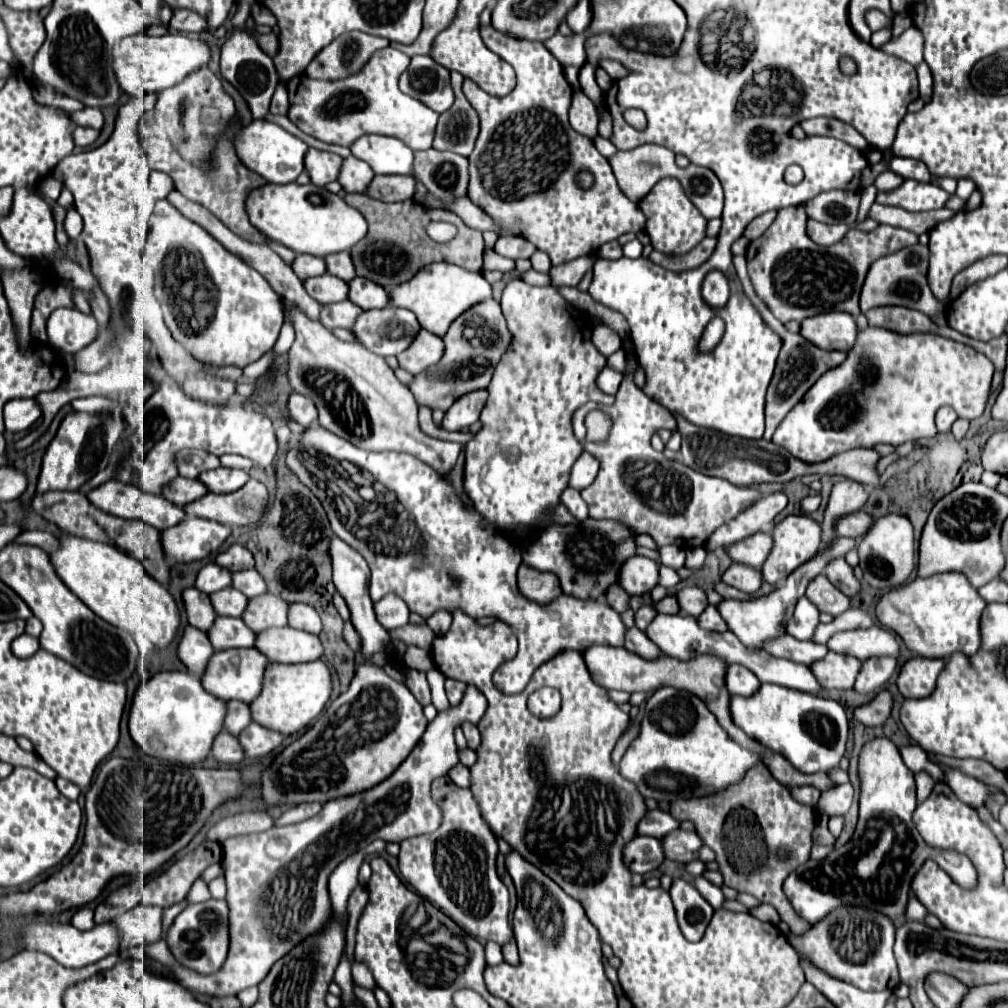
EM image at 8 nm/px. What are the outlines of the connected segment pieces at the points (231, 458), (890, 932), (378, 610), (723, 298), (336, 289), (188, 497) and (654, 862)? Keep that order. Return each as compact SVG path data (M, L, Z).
M222 455L220 461L222 461L222 467L238 467L244 471L248 471L252 467L252 461L246 457L240 457L240 455Z
M836 907L826 915L826 919L814 923L810 931L802 935L788 931L786 937L804 959L830 977L846 981L864 991L882 991L900 983L896 959L892 953L894 931L896 927L892 919L878 911L866 907Z
M394 593L384 595L378 603L374 603L374 613L376 613L376 619L388 631L406 625L408 623L408 617L410 617L408 605L398 595L394 595Z
M710 271L702 285L702 297L710 307L724 307L730 297L728 279L720 271Z
M330 273L306 279L304 287L306 287L306 293L312 295L312 299L316 299L322 305L348 299L348 285Z
M176 477L162 489L162 495L170 503L178 503L178 507L192 503L206 493L208 493L208 489L198 479L186 479L186 477Z
M636 835L634 839L630 839L630 843L624 845L622 859L626 863L626 869L632 873L644 875L648 871L658 869L660 863L664 861L660 839Z

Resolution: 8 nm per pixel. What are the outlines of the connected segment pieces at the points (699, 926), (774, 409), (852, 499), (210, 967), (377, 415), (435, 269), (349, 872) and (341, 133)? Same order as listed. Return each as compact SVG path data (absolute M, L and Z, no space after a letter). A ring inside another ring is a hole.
M676 879L672 883L670 897L676 909L682 935L688 941L700 941L714 915L714 909L710 907L710 903L696 891L692 883L684 879Z
M733 256L733 264L736 267L736 273L742 281L742 289L744 289L744 295L752 301L752 305L758 309L758 313L762 315L764 323L782 339L782 349L780 349L780 355L778 355L778 361L776 361L776 371L774 371L774 377L770 381L770 387L768 387L768 395L766 395L765 403L765 431L764 437L770 441L772 439L772 433L776 431L776 427L780 425L780 421L788 415L788 411L804 397L804 393L814 385L814 381L826 373L828 369L840 365L844 359L846 359L846 353L840 353L840 351L822 351L818 349L816 345L812 345L810 341L806 341L800 333L790 333L786 331L786 327L770 313L770 309L758 299L758 295L754 293L752 289L752 283L748 279L747 273L747 259L746 256Z
M844 479L844 481L838 481L834 487L832 487L832 495L830 495L830 501L828 501L828 509L826 509L826 515L824 515L824 523L822 523L822 541L828 543L832 541L836 535L834 535L834 521L850 511L858 511L868 499L868 489L858 483L858 481L850 481L850 479Z
M208 899L204 903L188 905L188 909L184 909L168 927L166 943L168 943L170 953L182 967L188 967L202 975L218 971L228 955L228 905L226 901Z
M284 303L284 315L290 317L296 339L288 351L288 381L300 395L308 395L318 409L318 423L334 435L350 441L366 451L400 451L418 457L438 471L448 475L456 465L462 445L432 439L418 427L418 403L412 391L400 383L394 371L360 343L340 341L322 327L320 321L308 319L298 307ZM332 391L340 391L340 397Z
M430 263L430 265L422 267L410 281L406 281L398 287L392 287L388 291L388 295L390 295L390 305L410 309L416 315L422 329L426 329L438 337L444 337L450 323L458 315L462 315L462 311L472 307L474 303L490 297L492 289L482 273L472 273L472 271L466 271L466 269L462 269L458 265L450 265L450 263Z
M382 839L372 841L370 845L366 845L364 849L352 853L350 857L346 857L330 875L330 897L332 897L332 907L334 907L334 915L338 915L338 919L344 919L346 913L346 901L350 897L350 893L354 891L354 887L358 885L358 869L364 861L366 855L370 853L382 853L386 849L386 843Z
M386 47L382 51L376 51L358 73L346 79L324 81L310 79L308 75L298 75L286 81L290 95L288 119L300 131L324 143L348 147L362 135L378 133L404 141L412 151L430 149L438 113L398 89L398 77L402 75L402 69L408 67L408 63L408 55L402 55L394 47Z

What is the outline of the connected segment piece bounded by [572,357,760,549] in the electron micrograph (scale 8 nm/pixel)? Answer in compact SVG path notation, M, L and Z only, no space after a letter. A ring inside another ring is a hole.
M628 357L628 377L624 377L614 405L608 407L590 401L582 405L572 417L576 439L582 443L586 453L600 461L600 471L594 483L580 491L582 499L590 509L590 517L620 521L636 535L648 533L658 547L702 547L706 537L710 537L714 529L728 523L730 519L734 519L734 515L752 505L760 497L760 493L752 487L736 487L724 479L706 477L680 461L666 459L662 453L652 449L650 437L658 429L674 429L676 419L666 407L658 405L654 399L644 395L640 387L634 385L634 365L636 359ZM592 409L602 409L612 417L612 431L608 441L604 443L586 441L584 417ZM690 539L694 539L694 545L690 545Z

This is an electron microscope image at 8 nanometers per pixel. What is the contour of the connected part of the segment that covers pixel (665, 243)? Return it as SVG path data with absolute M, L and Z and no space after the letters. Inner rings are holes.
M666 177L658 181L652 191L640 201L640 209L646 215L646 231L650 235L652 247L666 255L688 253L706 237L706 219L692 205L678 180Z

